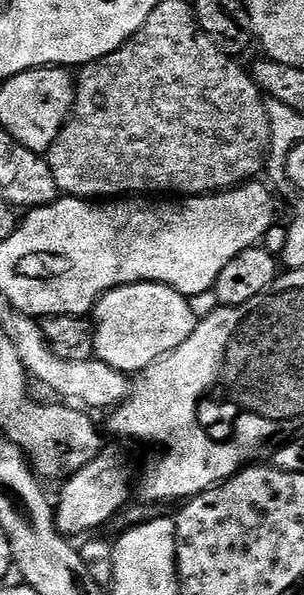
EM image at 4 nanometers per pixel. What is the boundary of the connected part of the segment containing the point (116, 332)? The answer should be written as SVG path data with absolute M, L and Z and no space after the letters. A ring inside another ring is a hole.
M137 282L109 290L92 311L94 353L99 362L131 376L171 354L196 325L196 312L185 294L160 282Z

